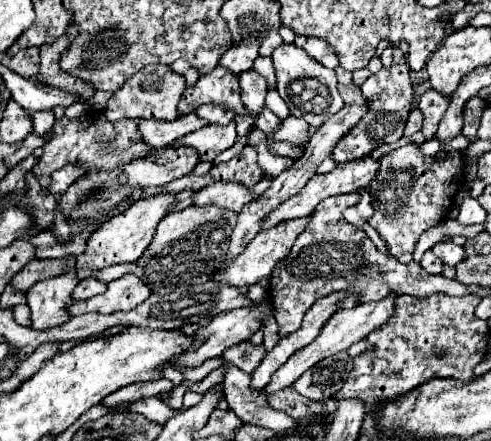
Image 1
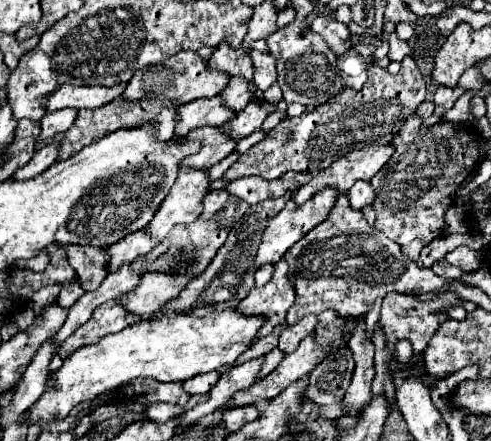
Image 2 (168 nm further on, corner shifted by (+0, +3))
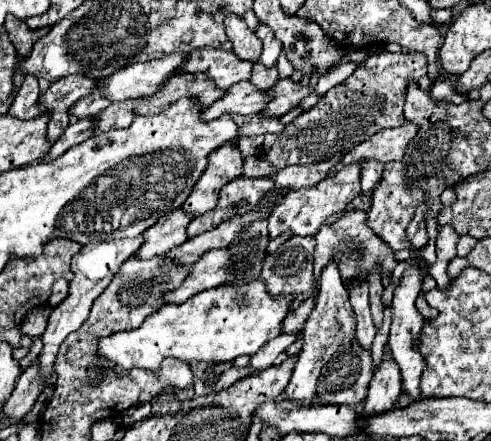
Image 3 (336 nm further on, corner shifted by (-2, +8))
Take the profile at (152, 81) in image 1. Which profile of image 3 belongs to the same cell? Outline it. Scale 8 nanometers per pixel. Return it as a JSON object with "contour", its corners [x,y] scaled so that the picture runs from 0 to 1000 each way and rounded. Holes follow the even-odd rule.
{"contour":[[[397,109],[385,118],[385,136],[377,136],[373,168],[418,168],[430,177],[442,200],[462,204],[466,195],[507,181],[515,141],[487,136],[470,113],[446,109]]]}

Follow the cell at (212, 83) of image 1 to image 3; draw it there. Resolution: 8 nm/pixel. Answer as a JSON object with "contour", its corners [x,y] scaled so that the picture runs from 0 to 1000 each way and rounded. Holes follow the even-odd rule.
{"contour":[[[466,32],[458,41],[458,68],[462,82],[475,100],[475,122],[487,136],[503,136],[503,141],[523,141],[532,127],[532,91],[519,82],[519,73],[511,73],[499,54],[499,45],[483,32]]]}

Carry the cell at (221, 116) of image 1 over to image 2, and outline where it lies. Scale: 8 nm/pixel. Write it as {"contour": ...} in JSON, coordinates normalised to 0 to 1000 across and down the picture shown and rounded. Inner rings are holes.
{"contour":[[[475,175],[462,202],[450,211],[450,220],[462,243],[491,252],[515,224],[519,211],[523,211],[523,193],[515,184],[503,184],[499,175]]]}

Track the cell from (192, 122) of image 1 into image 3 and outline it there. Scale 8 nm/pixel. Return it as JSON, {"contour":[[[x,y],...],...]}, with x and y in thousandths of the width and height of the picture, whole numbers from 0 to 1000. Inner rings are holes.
{"contour":[[[499,181],[499,186],[475,190],[458,209],[458,218],[438,227],[426,245],[409,249],[409,272],[426,277],[454,259],[495,259],[495,263],[527,259],[536,240],[540,240],[540,209],[523,204],[515,190]]]}

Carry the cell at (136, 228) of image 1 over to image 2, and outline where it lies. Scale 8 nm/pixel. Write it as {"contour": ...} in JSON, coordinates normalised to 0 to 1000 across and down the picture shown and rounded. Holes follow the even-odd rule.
{"contour":[[[365,383],[365,410],[356,415],[356,429],[348,429],[340,442],[340,456],[332,456],[324,483],[316,483],[316,501],[308,501],[308,510],[291,524],[332,546],[348,515],[365,506],[393,506],[413,478],[413,447],[426,438],[426,420],[430,410],[422,383]]]}

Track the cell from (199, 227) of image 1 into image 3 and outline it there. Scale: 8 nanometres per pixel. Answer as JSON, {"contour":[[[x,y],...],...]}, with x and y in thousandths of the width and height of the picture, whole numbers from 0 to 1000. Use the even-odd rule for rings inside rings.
{"contour":[[[479,404],[458,426],[450,426],[442,467],[413,490],[401,490],[381,512],[381,535],[401,535],[409,526],[434,522],[442,508],[470,499],[475,490],[495,490],[515,481],[532,449],[556,426],[552,404]]]}

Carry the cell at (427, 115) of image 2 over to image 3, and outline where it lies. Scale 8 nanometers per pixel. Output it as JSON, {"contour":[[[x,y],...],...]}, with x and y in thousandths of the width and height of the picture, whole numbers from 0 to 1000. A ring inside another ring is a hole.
{"contour":[[[886,186],[878,195],[878,218],[882,218],[882,227],[898,227],[898,231],[914,231],[914,236],[939,236],[951,227],[947,213],[927,209],[919,186]]]}

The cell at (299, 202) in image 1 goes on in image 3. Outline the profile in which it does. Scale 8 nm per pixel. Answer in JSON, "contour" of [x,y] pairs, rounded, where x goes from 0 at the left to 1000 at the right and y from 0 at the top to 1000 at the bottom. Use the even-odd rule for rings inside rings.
{"contour":[[[821,277],[809,290],[776,295],[764,308],[756,308],[752,317],[723,331],[711,349],[703,349],[703,367],[695,363],[686,372],[686,381],[699,372],[719,372],[719,367],[739,367],[739,363],[768,363],[780,372],[800,367],[800,363],[817,363],[825,331],[841,317],[849,295],[853,290],[837,277]]]}

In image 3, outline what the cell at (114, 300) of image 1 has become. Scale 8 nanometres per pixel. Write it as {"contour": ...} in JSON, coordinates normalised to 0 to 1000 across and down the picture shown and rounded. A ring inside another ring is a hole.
{"contour":[[[458,562],[418,571],[418,580],[401,590],[401,599],[389,599],[385,626],[377,626],[369,649],[332,671],[336,689],[369,689],[373,680],[397,671],[401,662],[450,649],[462,635],[462,617],[470,603],[466,594],[470,594],[470,580]]]}

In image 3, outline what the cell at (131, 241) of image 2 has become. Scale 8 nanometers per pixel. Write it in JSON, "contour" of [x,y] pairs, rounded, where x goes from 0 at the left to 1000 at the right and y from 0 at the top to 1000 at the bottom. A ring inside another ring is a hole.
{"contour":[[[369,476],[340,485],[320,508],[312,508],[312,517],[299,517],[291,526],[295,553],[287,558],[287,571],[275,580],[279,585],[316,585],[316,580],[340,571],[344,562],[373,553],[381,544],[377,517],[385,503],[389,503],[389,490],[381,490]]]}

